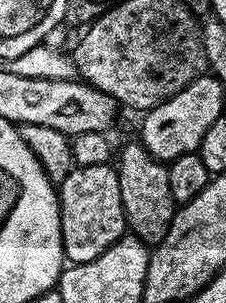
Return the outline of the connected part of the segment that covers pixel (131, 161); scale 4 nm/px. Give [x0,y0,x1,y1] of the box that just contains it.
[116,139,175,247]

